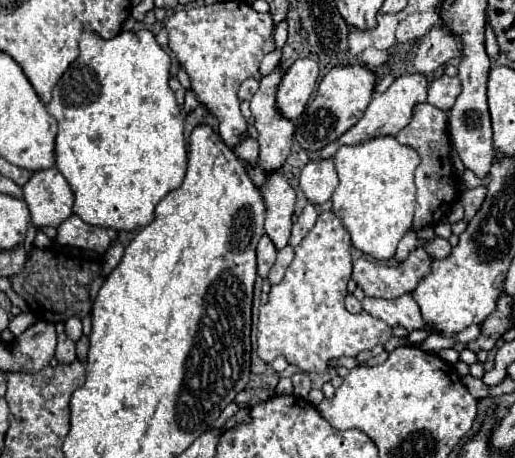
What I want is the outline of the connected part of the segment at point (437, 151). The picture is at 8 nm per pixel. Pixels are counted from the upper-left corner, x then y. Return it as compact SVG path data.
M427 102L417 104L411 122L395 136L395 140L399 144L403 144L403 146L411 146L421 158L421 164L415 170L417 208L415 208L415 218L413 218L411 230L419 230L419 228L425 228L425 226L437 226L449 214L453 204L459 200L459 176L455 174L453 164L451 164L451 140L449 140L449 132L447 132L447 114L441 108L435 108L435 106L427 104Z

